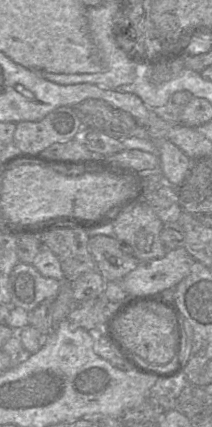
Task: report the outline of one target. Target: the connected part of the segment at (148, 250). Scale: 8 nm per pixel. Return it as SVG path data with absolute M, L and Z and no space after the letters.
M146 201L127 208L111 226L116 239L130 246L139 262L166 255L167 249L160 239L163 222Z

